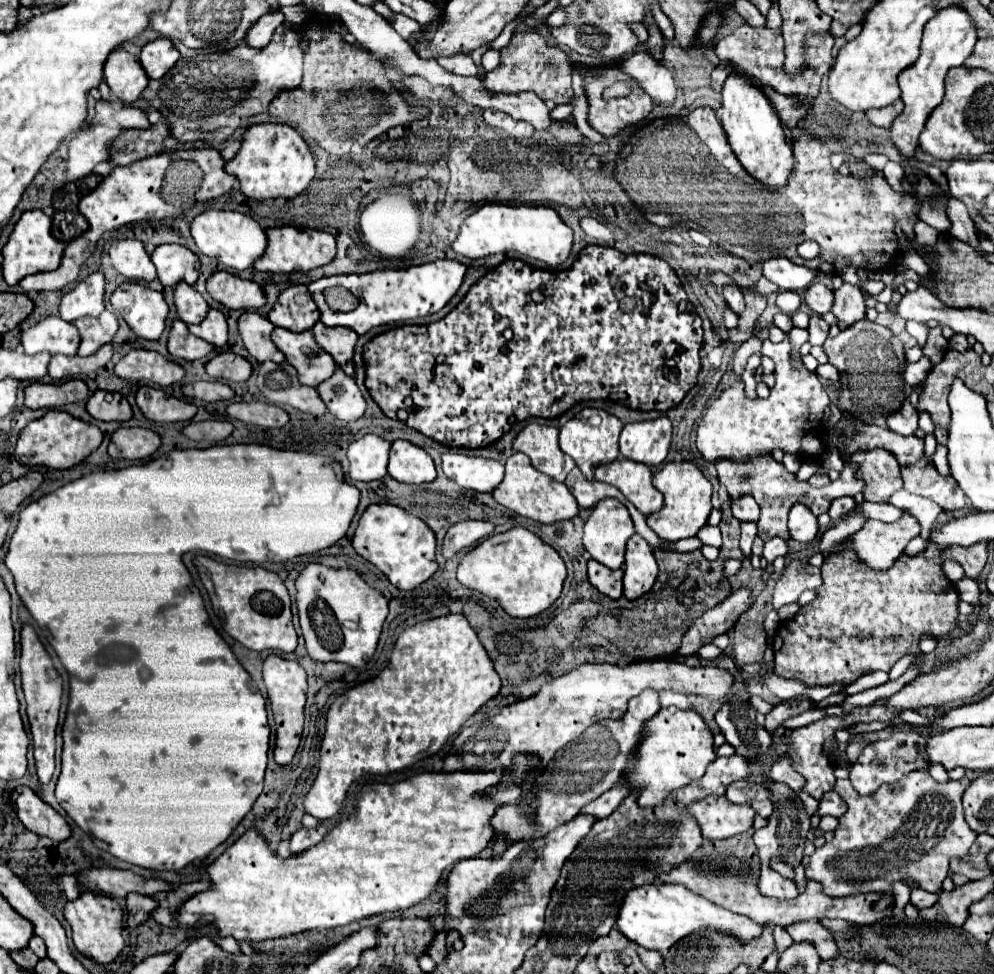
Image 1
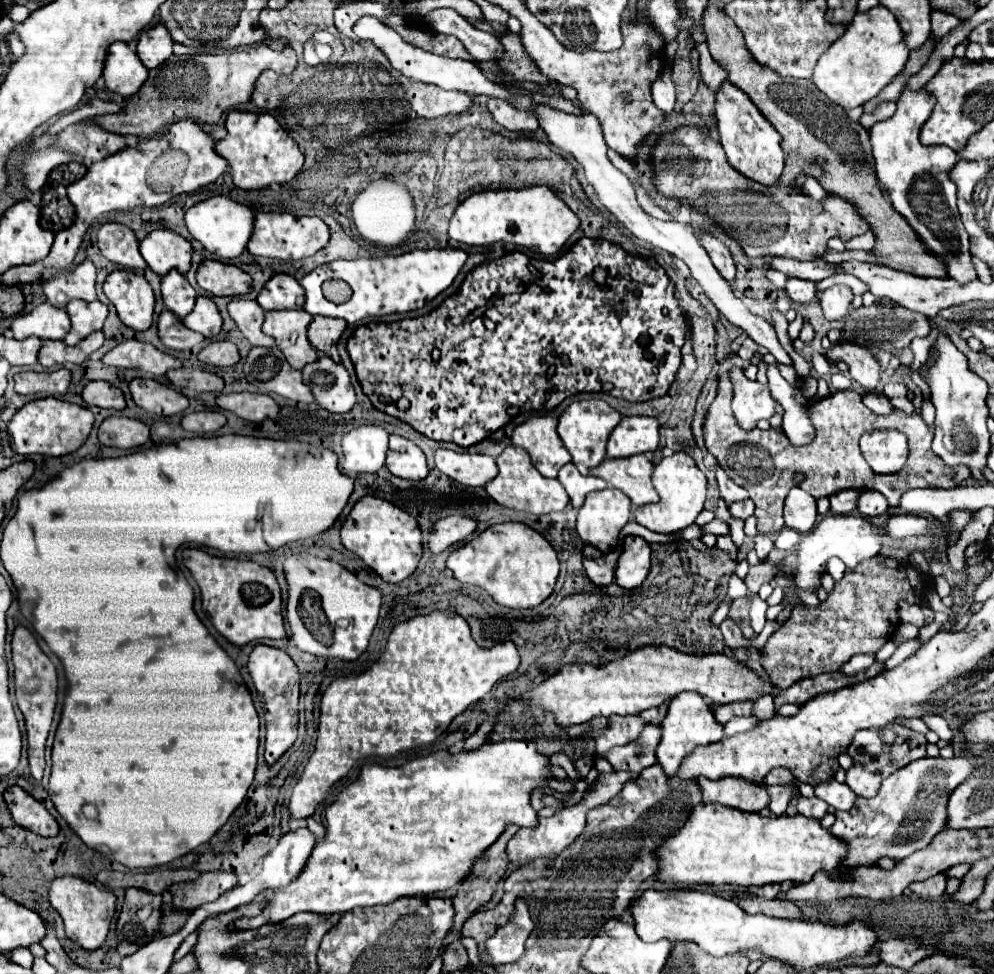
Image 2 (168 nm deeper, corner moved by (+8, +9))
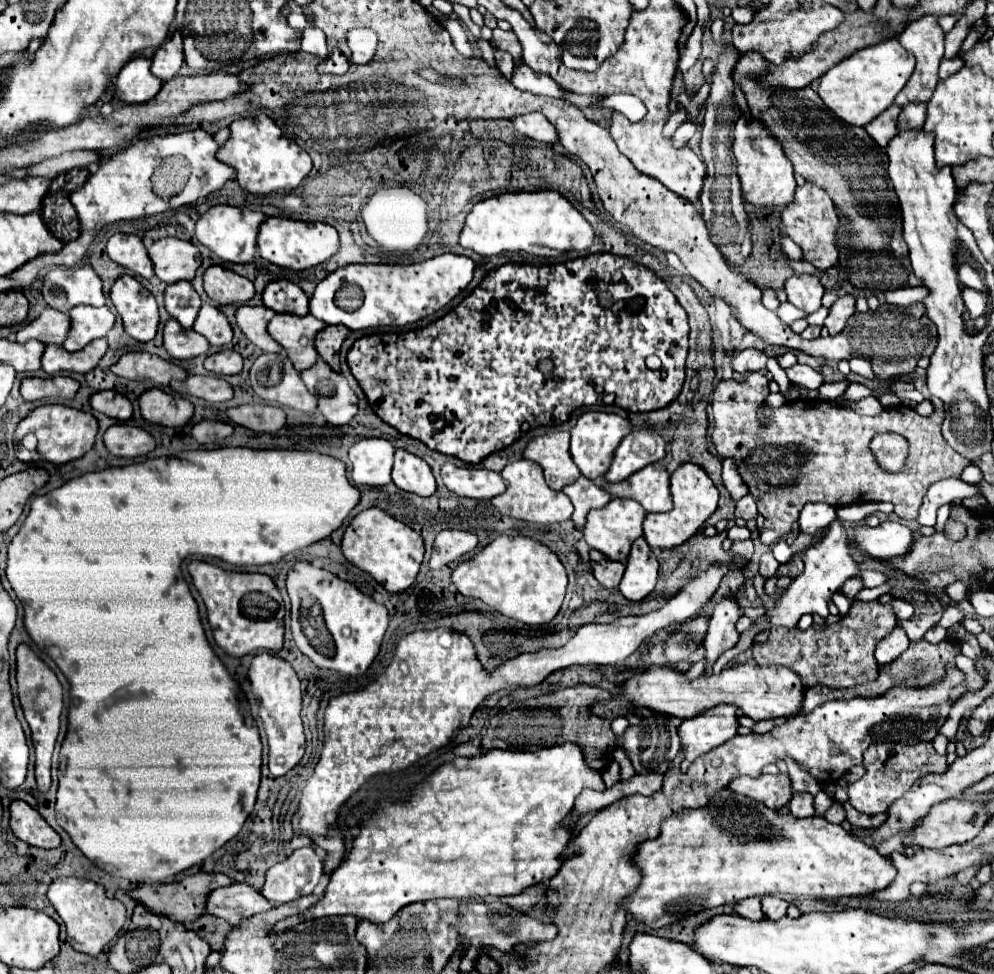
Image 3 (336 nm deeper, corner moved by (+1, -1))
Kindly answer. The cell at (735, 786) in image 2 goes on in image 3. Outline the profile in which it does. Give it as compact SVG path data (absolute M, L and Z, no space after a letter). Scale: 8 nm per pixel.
M787 773L779 775L759 775L759 777L737 777L729 785L735 793L747 795L753 801L763 801L771 809L785 807L793 797L791 777Z

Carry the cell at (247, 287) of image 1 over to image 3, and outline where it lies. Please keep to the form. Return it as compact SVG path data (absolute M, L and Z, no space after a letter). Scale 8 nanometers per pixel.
M213 265L205 271L205 293L217 303L217 305L229 305L229 303L247 303L253 295L253 283L231 269L225 269L221 265Z

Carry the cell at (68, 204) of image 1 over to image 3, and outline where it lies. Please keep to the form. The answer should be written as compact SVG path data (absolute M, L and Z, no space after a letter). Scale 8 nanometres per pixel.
M59 173L49 181L49 189L41 203L41 217L49 231L55 231L63 243L79 235L79 217L71 205L71 191L65 173Z

